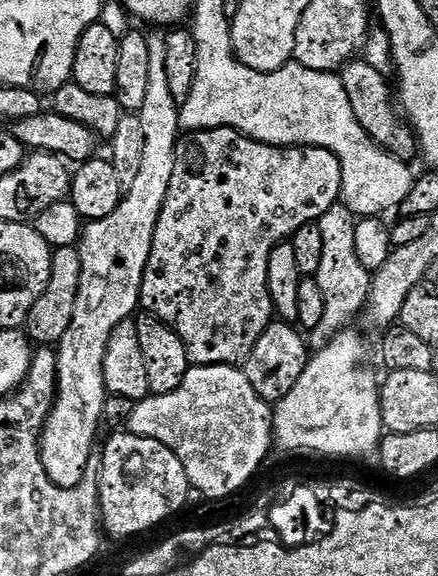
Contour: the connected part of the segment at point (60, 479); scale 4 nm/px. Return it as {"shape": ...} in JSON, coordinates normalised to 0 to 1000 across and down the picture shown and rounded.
{"shape":[[[377,61],[342,63],[338,73],[340,127],[338,156],[329,184],[311,196],[329,226],[329,276],[313,302],[311,316],[281,339],[274,358],[247,372],[247,378],[208,382],[189,394],[185,415],[174,429],[183,441],[183,503],[174,510],[174,540],[164,543],[164,566],[155,566],[155,580],[132,599],[132,684],[123,691],[123,705],[105,743],[96,748],[96,800],[100,816],[110,816],[110,830],[139,847],[174,844],[194,830],[208,811],[205,790],[217,790],[215,762],[224,757],[224,741],[237,736],[247,682],[237,663],[237,618],[247,608],[247,587],[274,559],[299,554],[320,528],[324,484],[338,455],[338,441],[347,434],[347,413],[356,406],[356,385],[365,378],[365,365],[384,344],[384,330],[393,323],[393,302],[402,302],[402,281],[411,262],[406,229],[411,231],[411,182],[393,170],[393,156],[384,151],[384,135],[374,115]]]}

